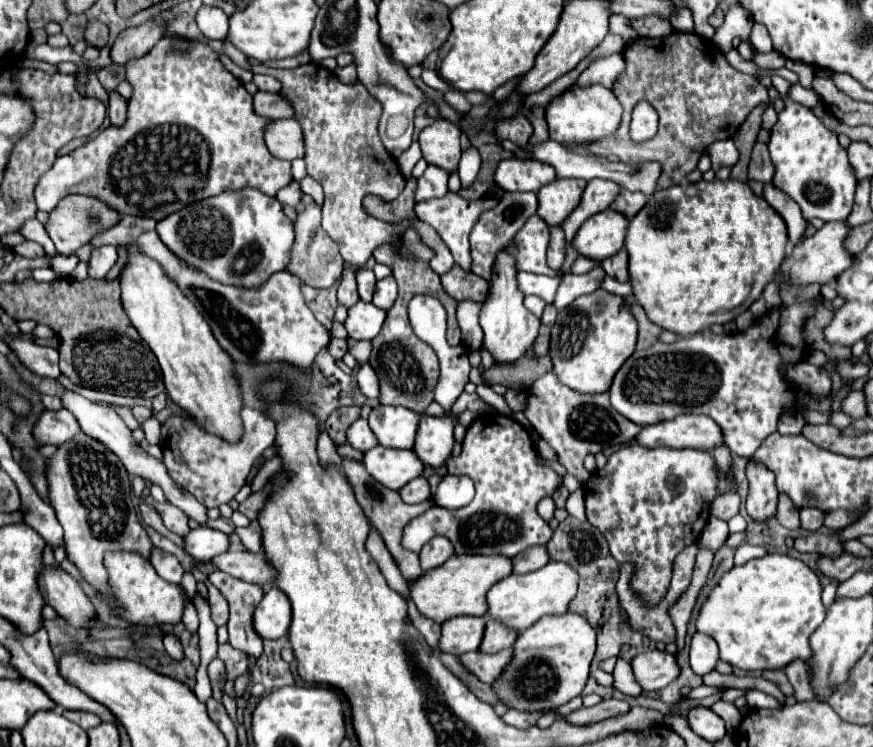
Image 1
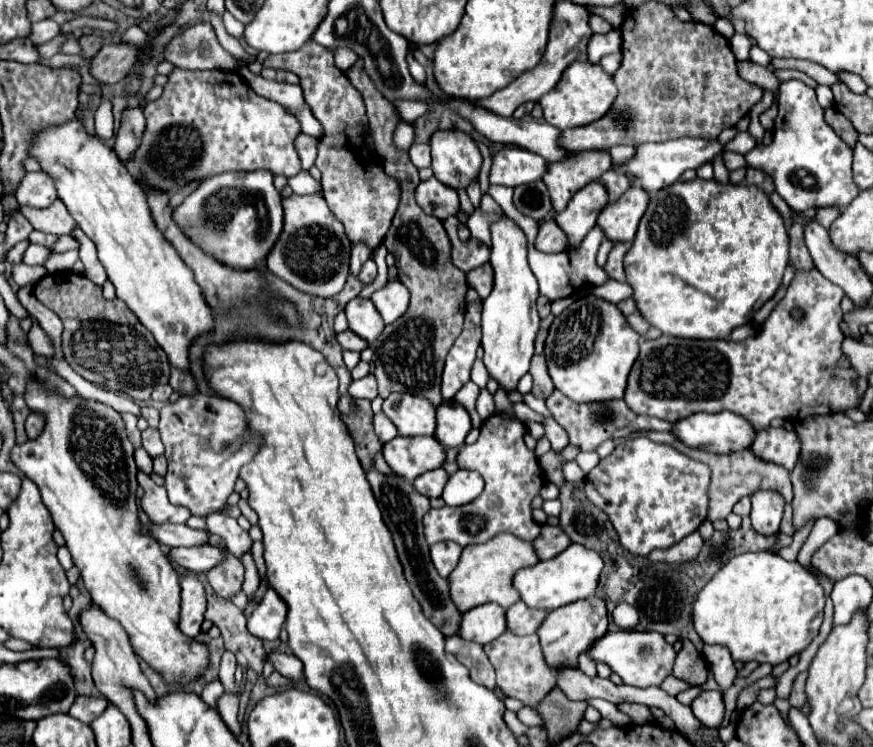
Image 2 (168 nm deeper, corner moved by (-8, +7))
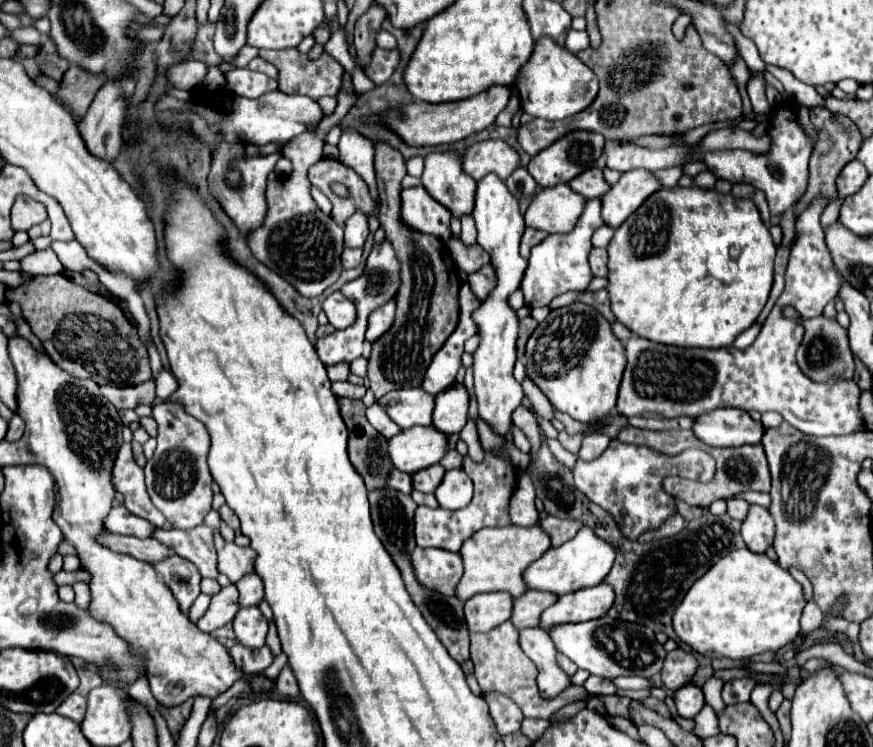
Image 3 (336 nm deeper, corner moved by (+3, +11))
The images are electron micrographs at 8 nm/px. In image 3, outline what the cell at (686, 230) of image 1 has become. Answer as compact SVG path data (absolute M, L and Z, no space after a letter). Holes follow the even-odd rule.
M698 186L660 188L616 228L608 244L608 292L612 312L632 334L684 348L722 348L746 330L762 312L770 288L776 244L748 198L704 190Z

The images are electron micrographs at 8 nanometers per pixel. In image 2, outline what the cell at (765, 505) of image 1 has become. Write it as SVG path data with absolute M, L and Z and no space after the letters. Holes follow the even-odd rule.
M755 492L751 496L753 510L751 510L751 524L755 532L763 536L773 536L779 532L781 516L785 500L779 496L779 492Z

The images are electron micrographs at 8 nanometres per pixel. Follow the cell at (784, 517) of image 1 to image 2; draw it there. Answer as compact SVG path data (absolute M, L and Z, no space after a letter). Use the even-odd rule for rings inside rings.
M647 432L647 438L659 442L659 444L669 444L675 446L675 450L683 452L695 460L705 462L711 470L713 470L713 478L711 478L711 486L707 490L709 496L709 510L707 510L707 518L719 520L719 518L727 518L733 510L733 506L743 498L743 496L751 496L759 490L775 490L779 492L787 504L791 504L793 500L793 488L791 488L791 480L789 480L789 472L785 468L779 468L777 464L763 464L763 460L759 460L751 450L741 450L741 452L731 452L731 454L711 454L707 450L695 450L685 446L683 442L679 442L671 432Z

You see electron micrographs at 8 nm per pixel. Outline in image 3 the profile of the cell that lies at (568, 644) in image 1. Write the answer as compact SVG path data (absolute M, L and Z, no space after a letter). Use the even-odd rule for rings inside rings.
M598 584L596 588L582 588L568 596L560 596L556 604L542 612L540 628L550 630L556 624L576 624L588 622L604 616L614 600L612 588L608 584Z

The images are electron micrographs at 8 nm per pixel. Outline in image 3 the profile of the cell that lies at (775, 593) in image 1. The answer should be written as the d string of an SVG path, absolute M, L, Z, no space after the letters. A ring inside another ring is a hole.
M742 548L724 556L692 584L680 608L676 608L672 624L678 638L702 656L726 654L726 658L742 660L790 644L800 632L804 606L802 586L788 570L766 554Z

